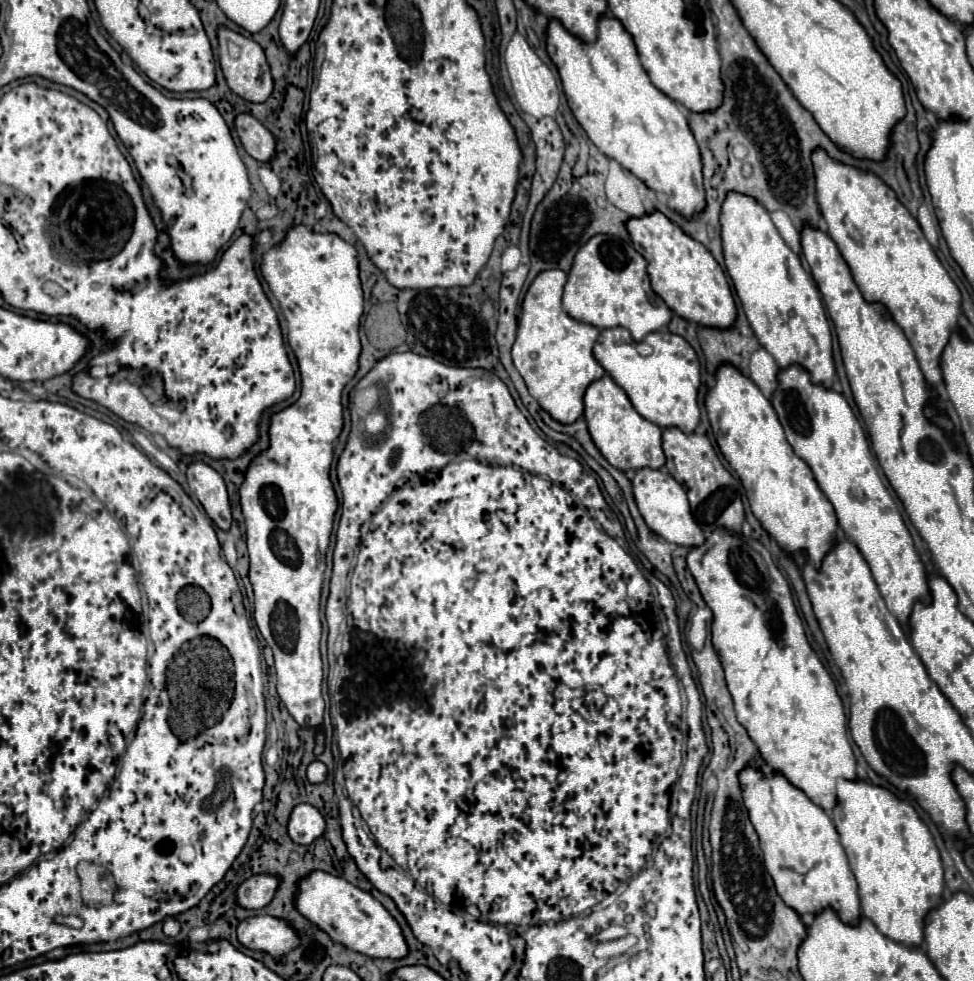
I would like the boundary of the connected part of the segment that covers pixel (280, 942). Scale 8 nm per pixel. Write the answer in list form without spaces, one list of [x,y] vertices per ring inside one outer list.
[[[269,915],[247,917],[237,927],[237,941],[253,951],[265,951],[269,955],[283,955],[297,947],[297,935],[289,923],[273,919]]]

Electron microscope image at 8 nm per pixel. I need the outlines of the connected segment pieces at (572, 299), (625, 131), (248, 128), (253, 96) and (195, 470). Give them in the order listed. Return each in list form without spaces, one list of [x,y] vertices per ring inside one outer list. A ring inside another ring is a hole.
[[[595,235],[575,255],[565,283],[563,309],[569,317],[599,329],[625,327],[633,341],[639,343],[647,333],[661,329],[673,317],[663,299],[653,293],[645,267],[647,263],[643,255],[637,253],[631,243],[613,235]]]
[[[611,15],[601,17],[597,41],[585,43],[571,35],[559,21],[551,19],[547,51],[559,71],[575,119],[599,151],[621,163],[621,167],[631,171],[651,191],[669,195],[667,205],[685,219],[701,213],[707,207],[703,159],[685,111],[651,83],[639,63],[633,39],[621,23]]]
[[[249,113],[237,115],[235,117],[235,131],[239,135],[241,145],[245,147],[245,151],[253,159],[257,159],[261,163],[267,163],[275,155],[273,135],[253,115],[249,115]]]
[[[227,27],[217,29],[217,39],[219,39],[219,65],[223,69],[229,89],[235,91],[239,97],[253,101],[253,103],[267,101],[267,97],[273,91],[273,79],[271,79],[263,49],[253,39],[247,39],[245,35],[231,31]]]
[[[193,461],[187,467],[187,483],[213,523],[227,531],[231,527],[231,509],[223,477],[207,463]]]

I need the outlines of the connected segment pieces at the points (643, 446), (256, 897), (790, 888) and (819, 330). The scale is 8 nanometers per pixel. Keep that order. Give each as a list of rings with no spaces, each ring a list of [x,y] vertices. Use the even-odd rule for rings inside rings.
[[[601,377],[589,385],[585,391],[585,421],[589,427],[589,433],[593,435],[593,441],[597,443],[597,449],[601,455],[617,469],[661,469],[665,465],[665,455],[661,449],[661,429],[643,419],[631,405],[625,391],[609,377]]]
[[[253,875],[237,887],[237,905],[243,909],[263,909],[273,899],[273,891],[277,889],[277,877],[273,875]]]
[[[747,767],[739,779],[749,819],[759,833],[765,869],[773,877],[785,905],[797,915],[811,913],[813,917],[831,907],[845,925],[855,925],[861,919],[857,881],[853,879],[831,817],[783,775],[769,779],[761,771]]]
[[[729,193],[723,203],[721,213],[721,237],[723,237],[724,267],[735,285],[737,297],[741,299],[743,311],[749,319],[749,325],[753,327],[753,333],[757,335],[761,347],[773,355],[779,369],[787,369],[791,365],[803,367],[815,385],[823,385],[827,389],[833,387],[835,379],[835,361],[833,361],[833,337],[831,327],[825,317],[825,309],[819,297],[819,291],[809,277],[809,273],[803,269],[801,259],[787,247],[787,243],[781,239],[779,231],[775,229],[769,213],[761,203],[755,199],[741,195],[741,193]]]

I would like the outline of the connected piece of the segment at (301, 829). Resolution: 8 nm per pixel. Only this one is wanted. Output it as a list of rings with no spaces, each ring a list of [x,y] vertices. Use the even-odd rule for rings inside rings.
[[[299,803],[287,823],[287,833],[293,843],[297,845],[311,845],[317,837],[321,837],[325,831],[325,819],[321,813],[309,805],[309,803]]]

